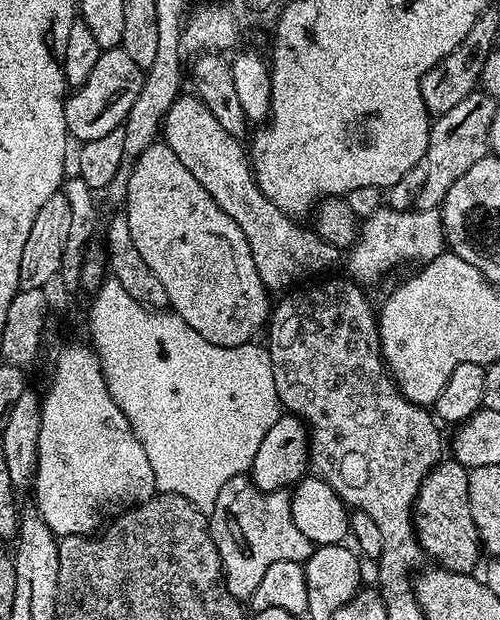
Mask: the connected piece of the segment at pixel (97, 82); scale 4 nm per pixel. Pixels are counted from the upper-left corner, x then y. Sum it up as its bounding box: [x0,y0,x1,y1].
[65,48,144,143]

